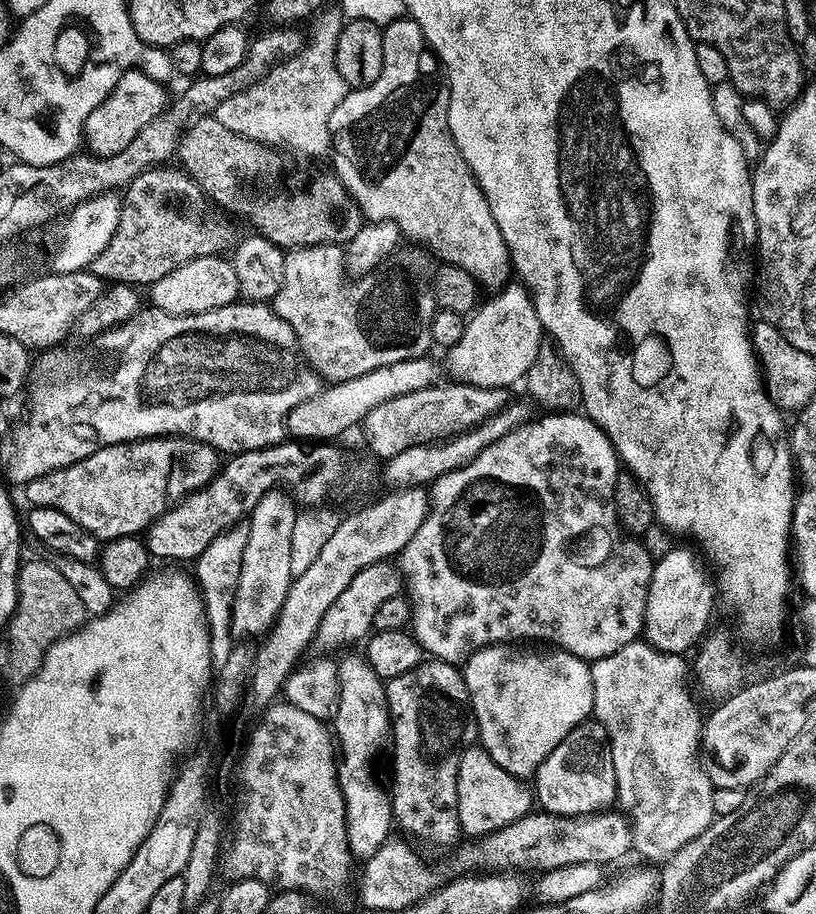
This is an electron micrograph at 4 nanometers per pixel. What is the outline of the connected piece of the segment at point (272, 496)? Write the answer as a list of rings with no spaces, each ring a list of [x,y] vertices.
[[[267,489],[250,514],[249,538],[232,603],[231,633],[238,638],[260,633],[263,635],[271,629],[294,579],[290,558],[298,506],[290,494],[289,497],[276,489]]]

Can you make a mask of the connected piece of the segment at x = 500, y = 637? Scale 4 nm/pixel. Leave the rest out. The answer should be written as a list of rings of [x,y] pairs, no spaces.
[[[544,414],[541,420],[521,424],[468,464],[442,474],[431,485],[428,517],[418,526],[418,534],[400,552],[399,567],[406,581],[406,596],[412,606],[411,635],[429,657],[449,662],[464,662],[481,648],[504,646],[509,642],[549,640],[557,649],[573,652],[583,660],[595,662],[613,655],[644,631],[644,615],[648,587],[652,581],[654,556],[643,548],[637,537],[629,536],[620,526],[616,515],[616,483],[622,471],[622,461],[616,454],[612,439],[584,414]]]

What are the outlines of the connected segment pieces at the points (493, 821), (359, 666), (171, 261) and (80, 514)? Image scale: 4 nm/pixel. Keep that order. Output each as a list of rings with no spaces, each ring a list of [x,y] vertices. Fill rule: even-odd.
[[[483,746],[465,747],[460,757],[460,773],[456,779],[458,794],[458,814],[460,827],[469,837],[479,838],[502,830],[511,823],[531,813],[534,808],[534,792],[523,779],[512,776]],[[533,804],[533,806],[532,806]]]
[[[363,655],[360,656],[348,656],[343,661],[342,659],[339,661],[338,664],[340,670],[340,695],[337,699],[336,706],[334,709],[334,717],[336,716],[336,728],[334,724],[334,736],[335,739],[338,741],[338,752],[342,759],[339,761],[338,764],[338,775],[340,778],[340,786],[344,790],[344,805],[348,808],[348,836],[352,846],[352,851],[355,853],[357,857],[367,858],[375,854],[376,851],[379,850],[381,843],[382,843],[382,836],[380,836],[380,796],[378,793],[375,792],[376,784],[374,781],[368,777],[368,763],[371,762],[372,759],[375,758],[376,755],[380,752],[380,747],[383,744],[386,744],[386,741],[389,739],[390,736],[390,707],[388,705],[388,693],[386,691],[386,684],[385,681],[379,676],[368,665],[367,659]]]
[[[168,166],[142,170],[127,184],[123,193],[118,218],[118,230],[114,238],[96,259],[94,271],[108,282],[133,286],[151,286],[170,270],[182,266],[194,258],[224,254],[233,247],[232,228],[224,220],[211,224],[198,209],[180,213],[176,209],[176,195],[197,195],[195,180],[183,171],[171,172]],[[126,193],[126,194],[125,194]],[[108,279],[108,280],[107,280]]]
[[[180,436],[107,444],[94,454],[51,473],[39,485],[41,505],[62,510],[97,541],[134,536],[148,529],[169,507],[170,501],[179,501],[198,488],[207,488],[218,475],[216,456],[217,449],[204,441]]]

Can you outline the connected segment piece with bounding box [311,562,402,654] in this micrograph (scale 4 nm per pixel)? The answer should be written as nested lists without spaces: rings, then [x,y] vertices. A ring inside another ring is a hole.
[[[388,562],[366,566],[366,570],[358,573],[354,582],[350,582],[350,586],[338,594],[338,602],[326,610],[326,618],[322,618],[322,626],[318,626],[318,634],[312,640],[313,653],[332,654],[335,648],[344,648],[355,640],[363,641],[373,631],[378,606],[382,606],[386,598],[401,595],[402,592],[401,573],[395,567],[392,569],[392,566]]]

